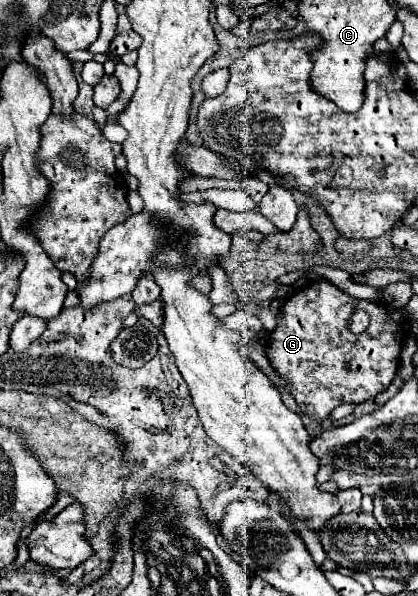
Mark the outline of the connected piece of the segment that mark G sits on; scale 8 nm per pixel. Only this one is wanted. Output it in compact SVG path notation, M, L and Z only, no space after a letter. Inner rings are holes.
M316 279L306 287L298 289L294 295L290 295L284 301L284 313L286 313L284 319L268 335L270 363L284 379L292 383L292 397L296 399L302 413L316 419L326 419L338 405L364 403L392 383L396 375L396 367L400 363L402 333L396 331L394 325L386 321L386 313L388 313L386 305L382 307L382 303L376 305L376 303L354 299L348 293L340 291L336 285L332 285L330 281ZM356 309L364 309L370 315L370 325L360 335L354 335L348 331L348 319Z

